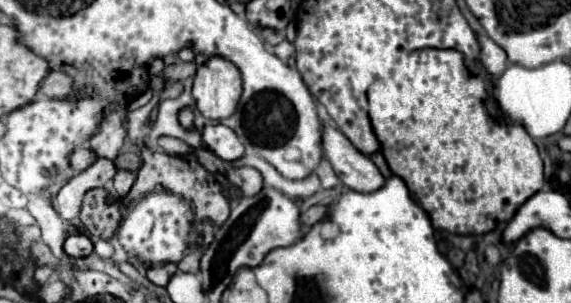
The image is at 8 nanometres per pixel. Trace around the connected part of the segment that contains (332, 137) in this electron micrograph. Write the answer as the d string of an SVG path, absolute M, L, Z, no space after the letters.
M323 125L323 149L337 177L349 189L371 193L385 185L385 177L379 173L375 163L367 155L359 153L341 131Z

